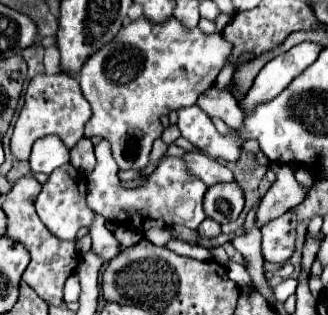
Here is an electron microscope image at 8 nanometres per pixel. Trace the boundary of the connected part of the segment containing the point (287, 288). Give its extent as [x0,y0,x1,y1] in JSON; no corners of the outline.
[272,279,296,299]

